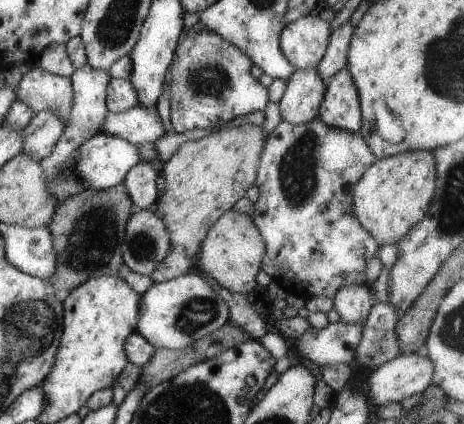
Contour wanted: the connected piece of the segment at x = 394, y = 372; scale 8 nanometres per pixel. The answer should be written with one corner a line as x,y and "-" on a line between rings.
414,353
400,354
372,369
365,381
371,406
400,403
404,398
423,393
432,383
433,370
429,356

